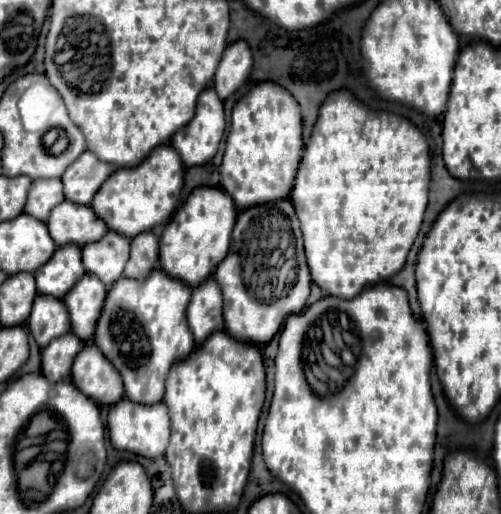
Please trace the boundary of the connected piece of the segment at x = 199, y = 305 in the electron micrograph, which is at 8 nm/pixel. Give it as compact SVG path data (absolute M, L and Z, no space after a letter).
M214 278L192 290L192 300L188 304L188 326L200 346L212 332L224 330L222 318L222 292Z

